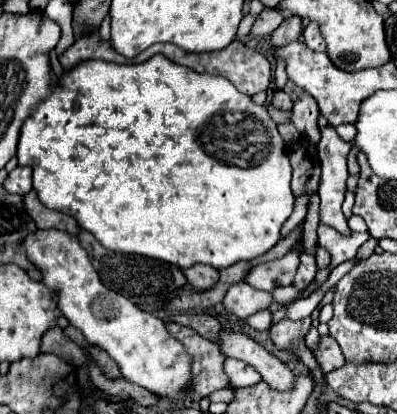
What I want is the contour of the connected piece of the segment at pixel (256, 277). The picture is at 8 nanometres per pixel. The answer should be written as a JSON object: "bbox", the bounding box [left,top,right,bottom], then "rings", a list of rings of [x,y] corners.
{"bbox":[245,250,299,292],"rings":[[[291,250],[289,254],[285,254],[279,260],[257,264],[247,272],[245,282],[249,286],[253,286],[257,290],[265,290],[265,292],[273,292],[279,286],[289,286],[297,272],[297,266],[299,266],[297,256],[299,254],[295,250]]]}

